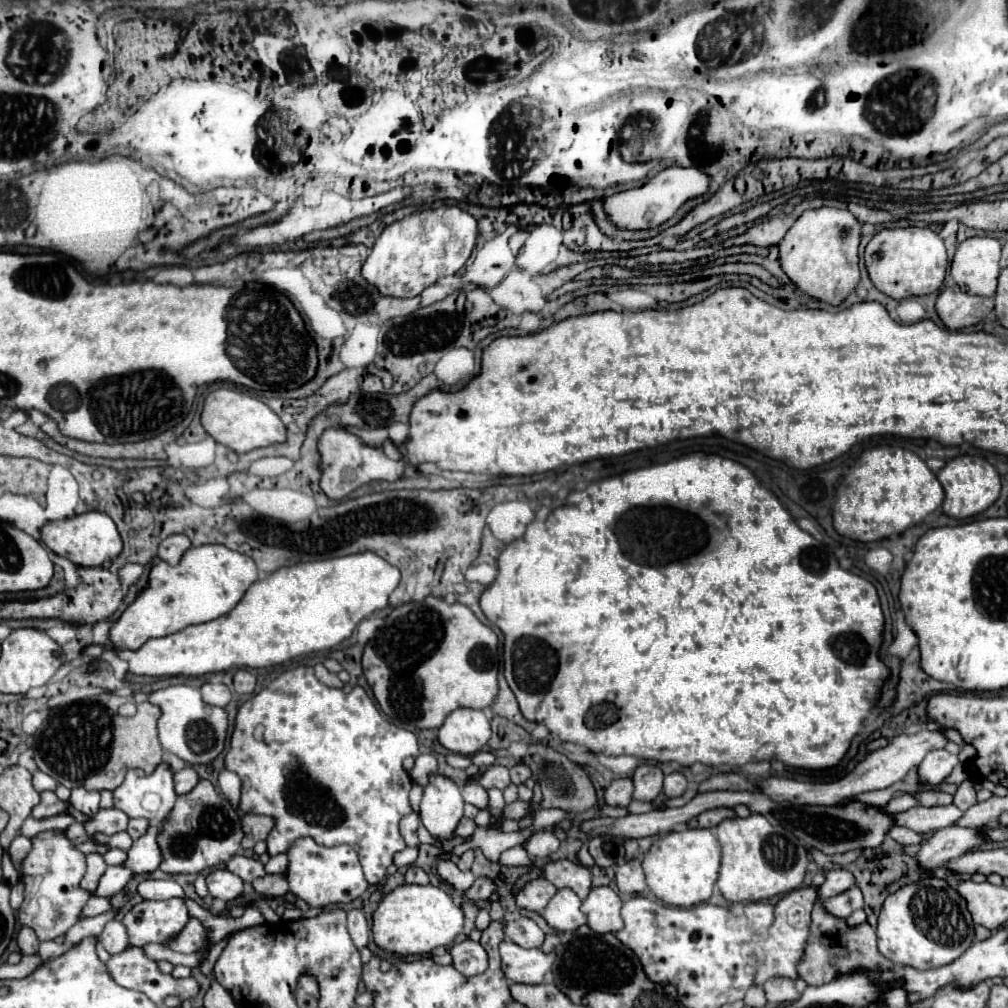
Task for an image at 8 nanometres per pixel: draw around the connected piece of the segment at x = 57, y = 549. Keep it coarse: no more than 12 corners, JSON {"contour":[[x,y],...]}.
{"contour":[[87,511],[41,529],[53,553],[99,567],[123,549],[107,513]]}

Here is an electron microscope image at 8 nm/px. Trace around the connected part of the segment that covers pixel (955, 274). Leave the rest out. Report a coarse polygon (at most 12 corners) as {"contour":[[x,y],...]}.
{"contour":[[959,243],[951,277],[965,293],[993,297],[1001,243]]}

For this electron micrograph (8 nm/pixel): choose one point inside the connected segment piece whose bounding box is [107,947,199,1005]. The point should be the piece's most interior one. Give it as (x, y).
(133, 969)

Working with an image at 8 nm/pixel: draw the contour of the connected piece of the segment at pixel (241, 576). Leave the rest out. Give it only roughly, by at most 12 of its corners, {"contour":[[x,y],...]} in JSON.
{"contour":[[201,545],[113,623],[111,649],[137,651],[229,613],[257,581],[251,557]]}

